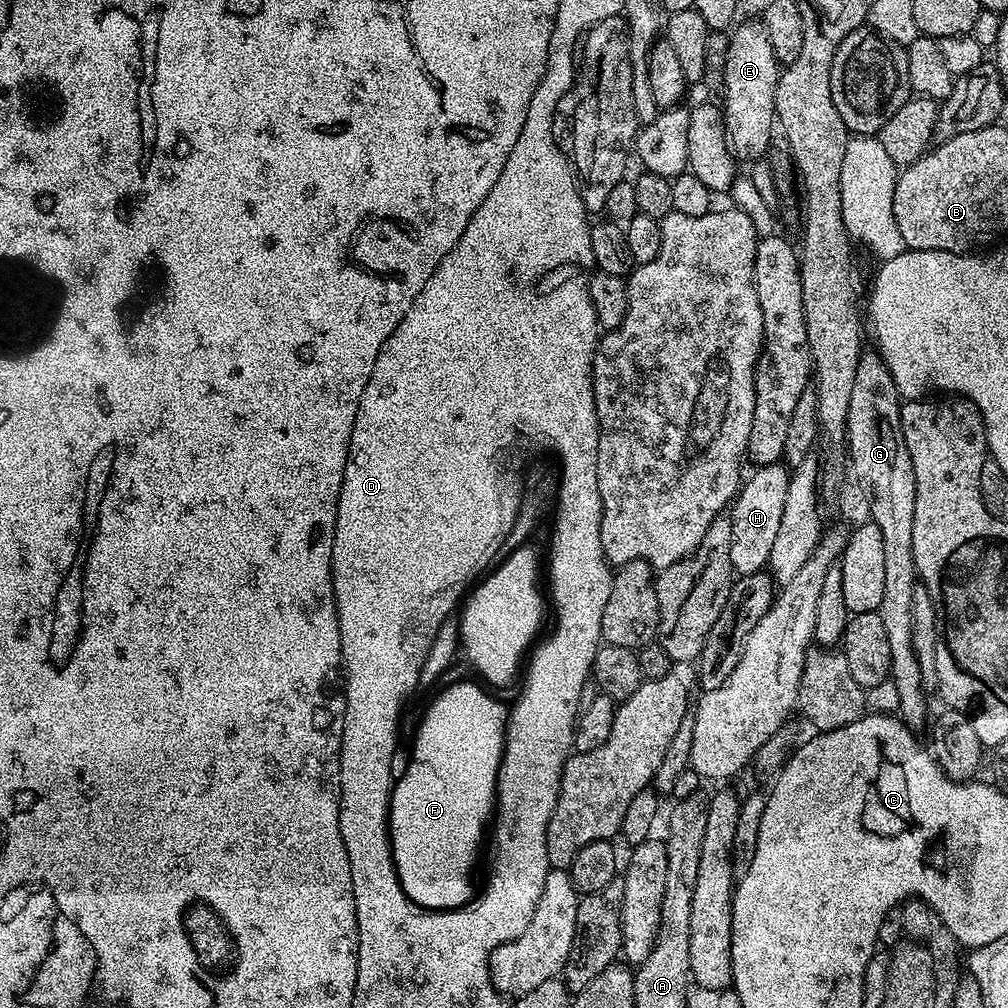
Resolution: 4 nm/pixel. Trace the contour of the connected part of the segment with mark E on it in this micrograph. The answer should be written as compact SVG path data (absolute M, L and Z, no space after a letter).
M748 20L745 24L739 24L731 29L728 37L722 111L733 156L740 162L756 162L772 144L772 128L774 132L777 123L776 87L782 68L776 63L776 55L770 46L770 38L766 38L763 23L756 21L755 24Z

